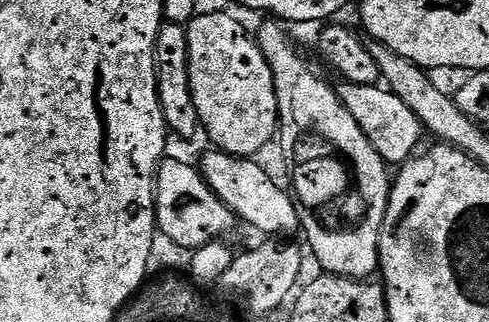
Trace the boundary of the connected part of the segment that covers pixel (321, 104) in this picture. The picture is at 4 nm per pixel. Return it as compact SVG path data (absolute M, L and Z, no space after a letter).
M274 18L264 20L267 21L260 26L259 34L257 32L257 43L275 79L278 127L281 129L281 143L293 161L291 174L297 174L295 168L319 160L319 140L331 138L355 160L363 180L363 188L293 188L302 235L307 235L307 244L324 273L348 276L351 280L367 280L379 272L379 235L393 183L388 165L383 163L377 150L373 150L361 126L353 122L353 114L345 110L338 91L307 69L306 62L291 45L288 29Z

